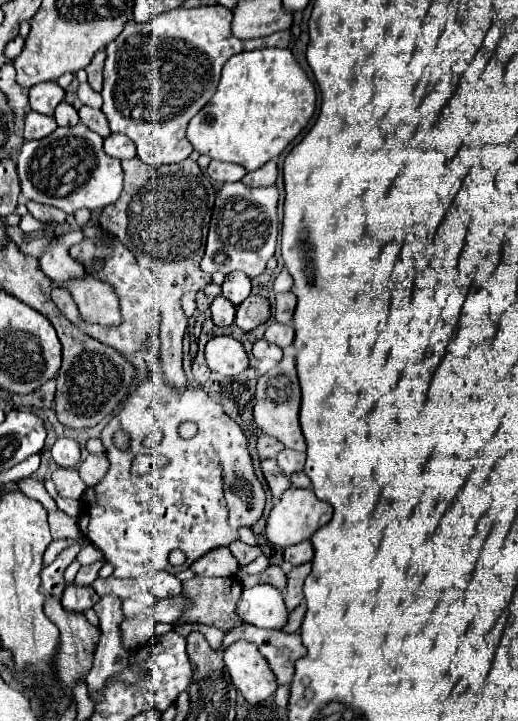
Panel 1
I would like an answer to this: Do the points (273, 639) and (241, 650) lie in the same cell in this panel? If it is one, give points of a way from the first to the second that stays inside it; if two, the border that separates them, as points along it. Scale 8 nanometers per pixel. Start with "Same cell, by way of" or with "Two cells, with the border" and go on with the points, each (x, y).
Two cells, with the border (222, 650), (227, 649), (237, 640), (248, 640), (256, 644), (259, 652), (267, 659), (278, 685)

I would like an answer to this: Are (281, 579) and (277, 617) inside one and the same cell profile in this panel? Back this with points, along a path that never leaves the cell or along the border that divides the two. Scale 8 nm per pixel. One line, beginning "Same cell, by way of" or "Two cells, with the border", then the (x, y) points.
Two cells, with the border (244, 589), (252, 588), (259, 584), (270, 584), (272, 587), (277, 588), (277, 590), (282, 591)

